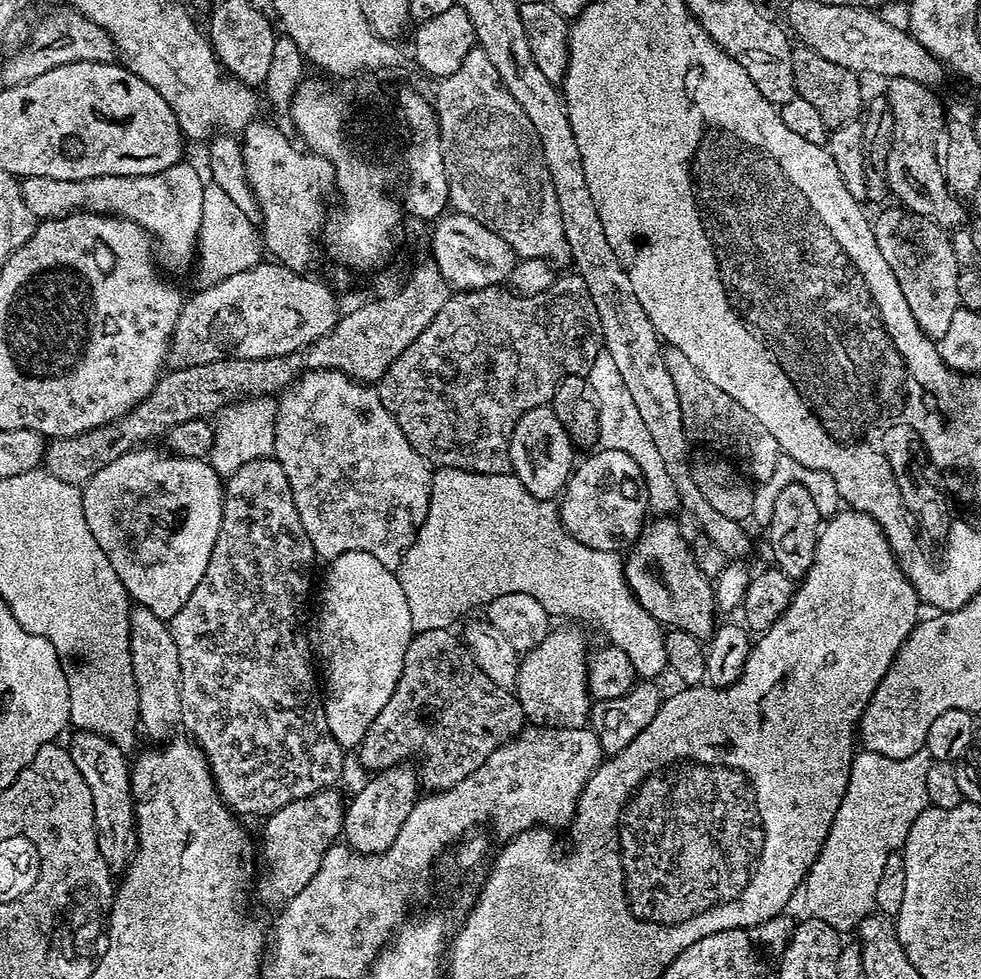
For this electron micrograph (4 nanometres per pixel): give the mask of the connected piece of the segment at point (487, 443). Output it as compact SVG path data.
M577 274L557 275L550 290L529 296L519 296L507 286L453 291L430 324L394 358L378 382L382 406L390 410L398 430L406 434L406 442L429 465L478 474L509 474L513 466L508 444L516 423L522 414L545 407L562 378L585 371L584 343L588 340L588 323L593 320L590 294Z

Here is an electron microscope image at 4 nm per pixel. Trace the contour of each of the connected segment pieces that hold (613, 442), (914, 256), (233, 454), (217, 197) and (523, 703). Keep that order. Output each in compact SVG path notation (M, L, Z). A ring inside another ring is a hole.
M605 350L598 351L596 357L591 357L586 368L586 383L589 393L596 402L598 414L598 444L606 450L620 450L622 454L628 454L634 460L640 471L640 478L644 485L646 504L649 509L656 511L655 515L660 518L668 518L673 515L672 511L680 508L678 492L674 483L670 480L669 473L662 464L661 455L658 454L650 433L646 430L626 385L618 372L610 354Z
M903 206L884 208L872 220L874 242L878 242L878 251L886 258L886 266L894 270L894 278L898 278L898 286L902 288L902 298L906 298L906 306L910 306L910 314L914 314L914 322L927 336L939 338L946 334L954 314L962 307L960 300L960 272L962 265L954 254L952 237L949 229L940 224L930 222L918 214L908 211Z
M244 398L231 406L225 406L214 416L215 440L207 454L207 463L221 478L227 478L246 466L246 462L271 457L274 452L275 429L276 410L271 399Z
M211 182L205 183L202 194L202 222L197 234L196 251L194 269L200 288L214 286L230 278L230 274L242 274L242 270L250 270L262 260L262 236L257 225L246 218L238 206L234 206L222 186Z
M553 627L538 646L520 656L514 695L529 725L582 728L590 720L588 657L590 647L576 628Z

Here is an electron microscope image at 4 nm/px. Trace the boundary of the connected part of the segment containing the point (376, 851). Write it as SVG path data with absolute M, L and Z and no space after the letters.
M407 763L396 764L393 768L371 775L368 778L368 785L353 800L347 801L342 840L353 853L379 856L392 845L394 838L398 838L398 830L402 830L402 822L406 822L406 817L416 804L418 791L422 786L417 769L408 767Z

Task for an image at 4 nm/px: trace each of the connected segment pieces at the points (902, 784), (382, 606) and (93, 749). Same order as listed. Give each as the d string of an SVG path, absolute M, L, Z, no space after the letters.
M921 750L910 754L910 758L886 758L877 752L857 751L848 765L848 781L846 790L830 830L826 834L824 844L816 855L816 860L808 875L804 877L802 896L808 916L818 918L834 926L841 934L859 929L865 918L873 915L878 894L878 878L882 878L882 866L886 866L886 858L892 852L900 852L906 842L906 834L910 834L910 826L914 826L914 818L929 807L926 794L926 770L933 764L927 751Z
M347 552L327 561L324 581L319 581L320 609L316 612L316 625L310 628L310 643L315 655L328 671L328 681L322 684L322 699L330 734L345 750L355 749L362 742L370 722L378 718L378 710L390 702L394 686L402 674L406 646L414 635L410 624L410 607L402 594L400 577L393 569L382 566L374 554Z
M79 730L71 734L73 736L70 751L74 766L78 766L78 774L82 774L86 786L90 786L90 798L94 798L94 826L98 851L101 852L109 873L123 874L136 852L136 809L129 761L126 754L104 736Z

